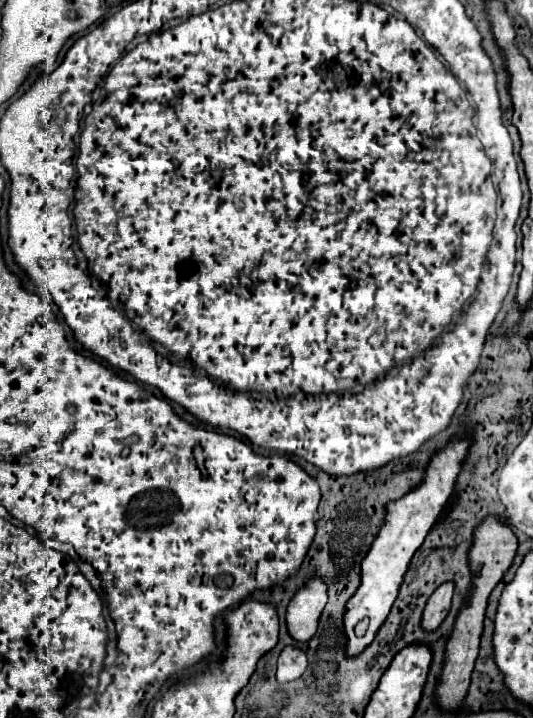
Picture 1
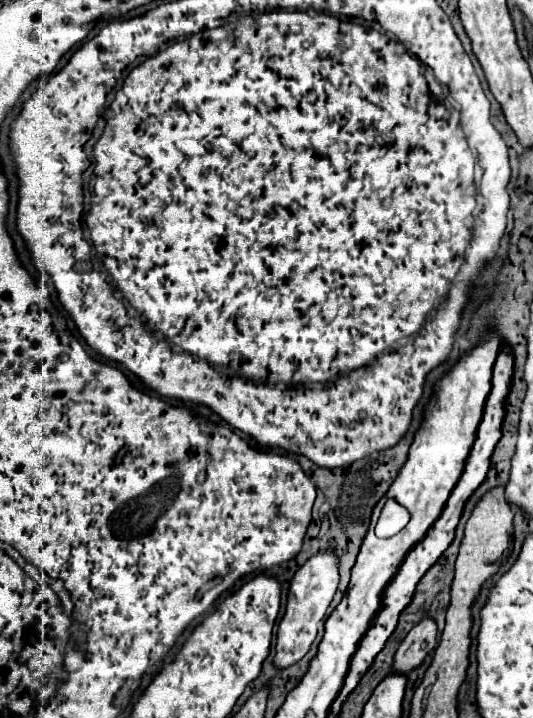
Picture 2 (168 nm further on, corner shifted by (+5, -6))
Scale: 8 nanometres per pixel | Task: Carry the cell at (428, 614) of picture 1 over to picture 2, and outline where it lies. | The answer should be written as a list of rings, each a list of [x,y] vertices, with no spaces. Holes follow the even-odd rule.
[[[424,616],[402,640],[396,656],[394,656],[394,670],[400,674],[408,674],[416,666],[422,664],[422,660],[436,648],[438,640],[438,628],[434,618]]]

